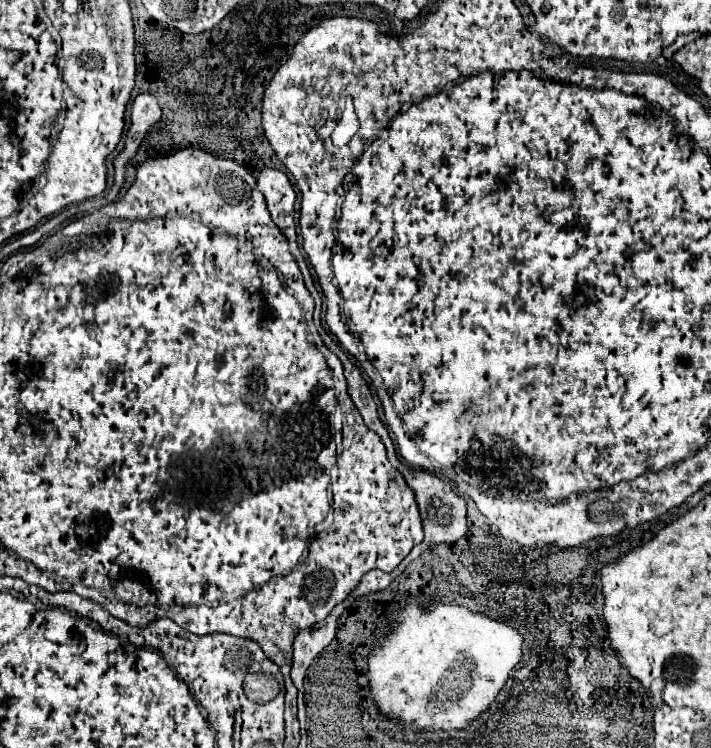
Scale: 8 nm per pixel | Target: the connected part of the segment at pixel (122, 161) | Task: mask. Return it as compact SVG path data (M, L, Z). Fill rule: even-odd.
M138 94L132 102L132 126L126 136L126 148L116 156L114 160L114 172L116 172L116 184L114 190L118 192L122 184L126 182L126 166L128 160L136 156L140 142L146 138L146 134L154 128L156 122L160 122L160 106L152 94Z

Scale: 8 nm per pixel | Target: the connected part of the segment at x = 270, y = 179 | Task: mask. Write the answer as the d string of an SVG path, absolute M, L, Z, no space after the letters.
M264 168L258 178L258 190L264 194L272 220L290 242L290 252L300 252L294 230L294 190L288 176L276 168Z

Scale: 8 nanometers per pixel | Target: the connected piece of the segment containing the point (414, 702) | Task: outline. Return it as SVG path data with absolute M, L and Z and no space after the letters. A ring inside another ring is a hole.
M412 596L404 606L388 612L388 618L392 618L390 630L382 642L372 646L372 654L368 658L370 666L364 676L368 678L368 690L378 712L406 730L436 732L466 728L496 700L510 676L510 670L522 660L522 634L516 632L516 628L462 604L442 602L436 598L424 606L418 596Z

